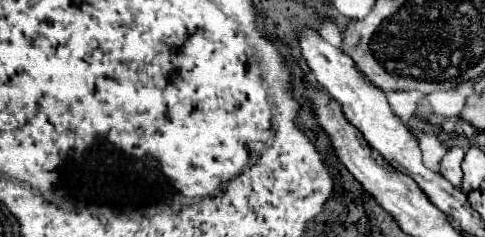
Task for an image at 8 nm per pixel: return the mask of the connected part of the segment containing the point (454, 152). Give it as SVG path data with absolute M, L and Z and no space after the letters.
M449 147L445 157L441 159L441 175L451 181L455 187L461 185L463 173L461 173L461 161L465 157L465 149L461 147Z

